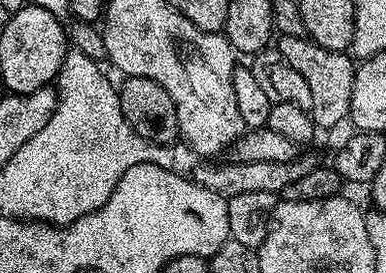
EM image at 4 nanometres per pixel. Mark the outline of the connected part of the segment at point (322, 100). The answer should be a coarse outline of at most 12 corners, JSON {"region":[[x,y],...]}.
{"region":[[280,36],[282,58],[310,85],[317,129],[350,116],[356,64],[307,36]]}

